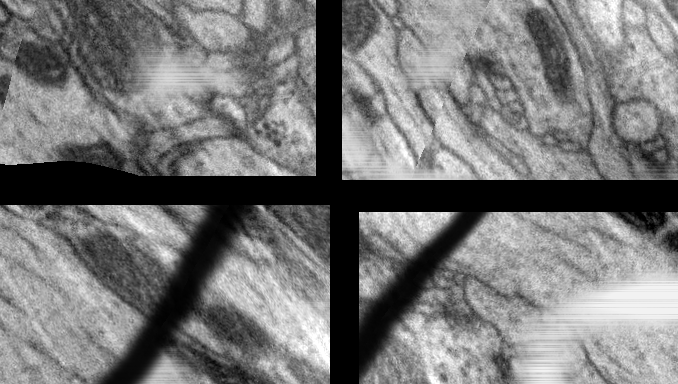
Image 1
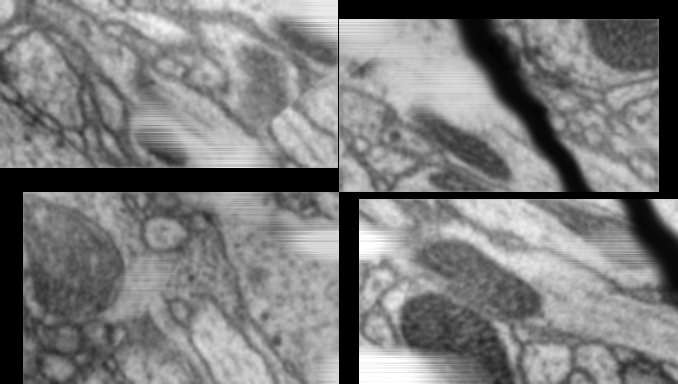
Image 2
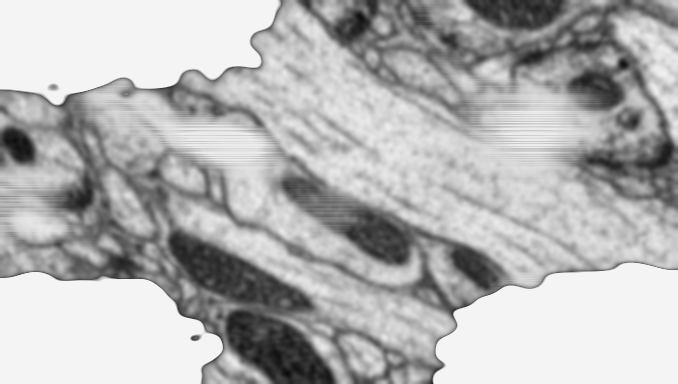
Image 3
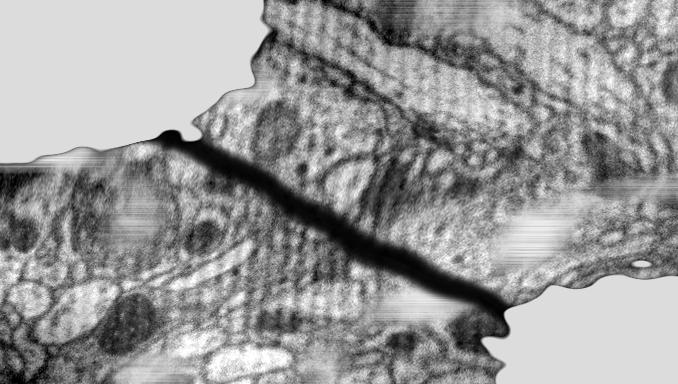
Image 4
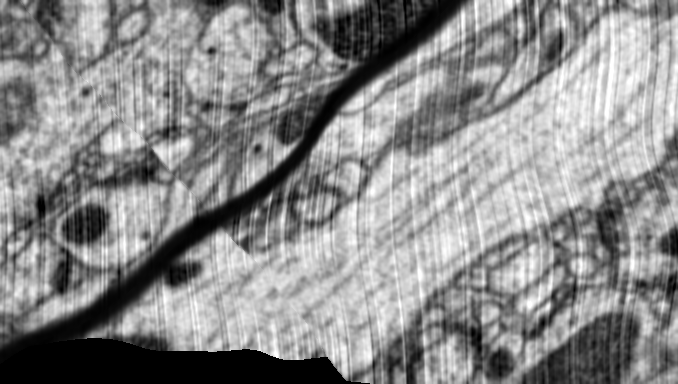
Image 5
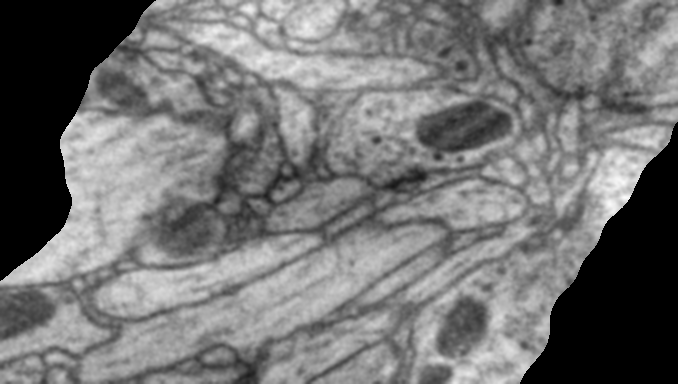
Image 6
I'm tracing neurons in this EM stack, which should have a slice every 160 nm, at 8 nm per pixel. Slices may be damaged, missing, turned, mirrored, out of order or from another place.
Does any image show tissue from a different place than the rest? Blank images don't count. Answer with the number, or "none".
4

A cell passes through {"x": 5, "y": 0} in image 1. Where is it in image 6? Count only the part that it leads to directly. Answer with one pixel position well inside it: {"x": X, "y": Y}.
{"x": 297, "y": 114}

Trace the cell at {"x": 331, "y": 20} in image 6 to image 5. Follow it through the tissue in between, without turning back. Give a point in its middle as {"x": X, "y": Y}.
{"x": 513, "y": 278}

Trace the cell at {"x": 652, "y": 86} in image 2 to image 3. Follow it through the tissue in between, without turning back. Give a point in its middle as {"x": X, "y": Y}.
{"x": 497, "y": 70}

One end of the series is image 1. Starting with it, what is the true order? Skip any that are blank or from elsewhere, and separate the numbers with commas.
1, 2, 3, 5, 6

